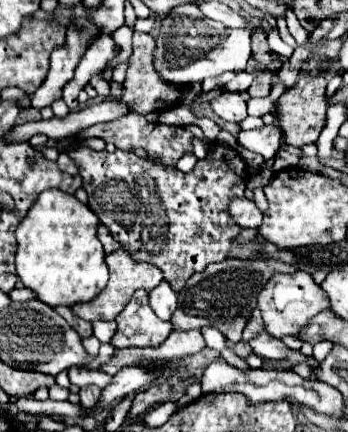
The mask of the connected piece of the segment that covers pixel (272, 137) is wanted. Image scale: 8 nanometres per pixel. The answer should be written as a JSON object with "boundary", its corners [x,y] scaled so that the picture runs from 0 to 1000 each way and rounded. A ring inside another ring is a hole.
{"boundary":[[[756,289],[750,299],[687,303],[681,326],[704,345],[744,354],[761,373],[773,373],[802,350],[802,317],[807,317],[807,299],[796,289]]]}

